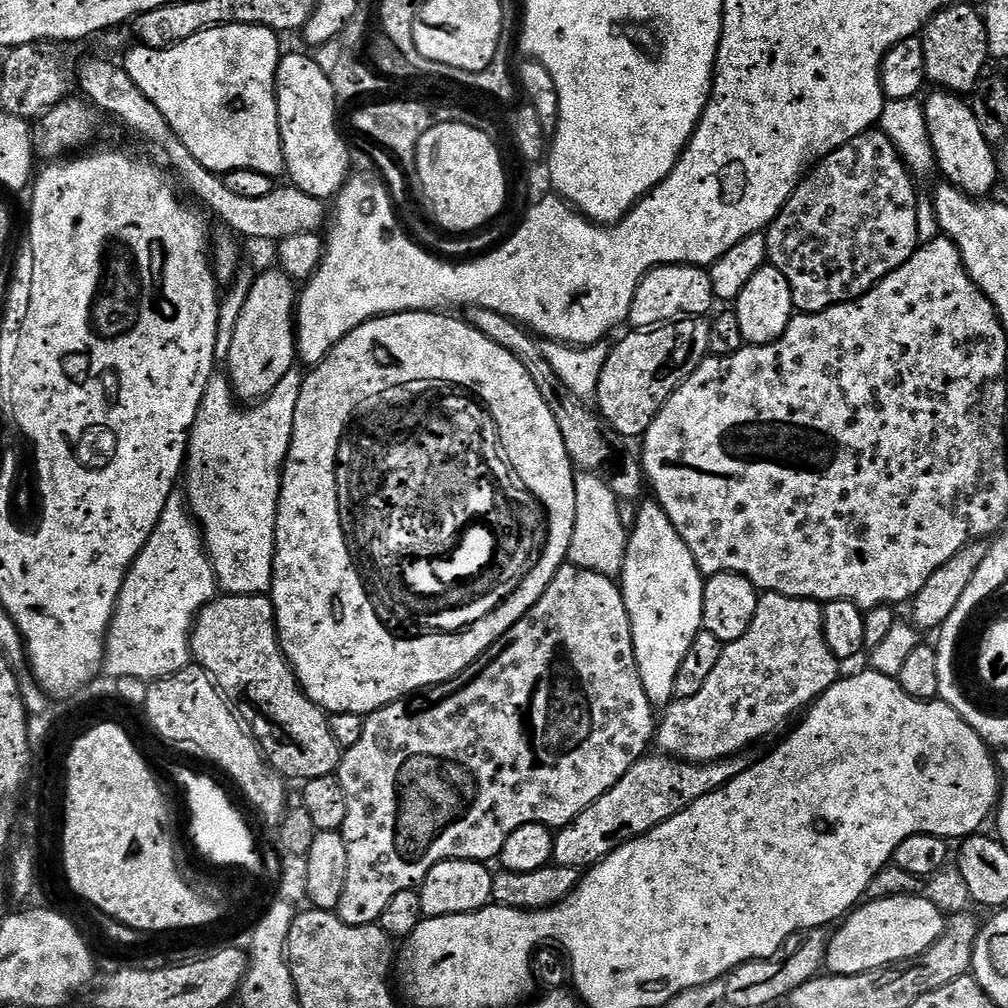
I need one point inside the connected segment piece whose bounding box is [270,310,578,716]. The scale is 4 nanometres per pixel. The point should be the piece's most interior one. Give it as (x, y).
(363, 626)

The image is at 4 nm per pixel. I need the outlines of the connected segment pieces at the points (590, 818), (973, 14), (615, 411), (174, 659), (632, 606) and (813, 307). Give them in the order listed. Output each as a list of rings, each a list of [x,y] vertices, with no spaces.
[[[645,754],[640,761],[625,776],[615,784],[609,792],[602,794],[598,802],[594,802],[574,823],[566,825],[555,833],[556,845],[554,846],[553,861],[561,868],[569,870],[587,870],[593,864],[598,864],[611,855],[613,849],[620,848],[629,840],[636,840],[640,836],[647,836],[648,832],[654,830],[662,822],[669,820],[674,814],[678,814],[683,808],[688,808],[695,800],[710,794],[716,788],[722,788],[728,781],[734,779],[749,768],[749,761],[744,761],[743,755],[732,756],[726,760],[718,760],[711,764],[690,764],[683,760],[677,760],[667,754]]]
[[[954,2],[948,8],[936,13],[922,29],[922,39],[926,50],[926,74],[937,89],[953,94],[970,94],[985,75],[984,67],[990,64],[988,55],[988,35],[981,9],[971,8],[968,4]]]
[[[688,318],[683,322],[673,322],[651,330],[632,330],[629,331],[629,333],[629,336],[626,337],[625,340],[617,342],[616,349],[614,347],[611,349],[611,352],[608,355],[608,361],[604,364],[604,370],[600,375],[600,382],[596,387],[596,395],[594,398],[596,402],[600,402],[600,406],[598,406],[599,411],[614,431],[619,432],[620,435],[625,438],[633,438],[632,436],[640,438],[647,432],[648,427],[652,425],[654,418],[660,413],[664,403],[682,387],[686,382],[686,378],[690,378],[690,374],[694,374],[694,370],[698,370],[698,366],[704,360],[708,359],[710,355],[710,334],[712,333],[712,325],[704,318]]]
[[[173,494],[168,499],[166,506],[160,515],[158,526],[150,534],[150,538],[146,542],[146,546],[138,554],[138,558],[132,563],[132,569],[129,570],[127,578],[124,580],[124,585],[120,591],[120,601],[116,603],[116,613],[112,616],[112,627],[108,634],[108,642],[106,645],[106,659],[104,661],[103,671],[109,672],[112,678],[126,675],[127,677],[140,678],[147,682],[153,680],[161,680],[167,676],[172,676],[175,672],[180,672],[183,668],[189,667],[190,661],[193,659],[192,645],[190,637],[193,635],[194,627],[192,623],[207,609],[208,605],[216,599],[218,595],[218,581],[216,571],[212,565],[212,559],[208,556],[208,545],[204,542],[204,533],[200,530],[200,525],[196,522],[196,517],[192,515],[185,497],[180,494]]]
[[[651,503],[639,505],[636,525],[630,528],[622,591],[632,623],[642,686],[653,706],[667,706],[676,696],[678,670],[694,638],[702,631],[706,580],[694,562],[694,554],[690,554],[690,546],[686,546],[663,506]]]
[[[869,130],[864,135],[856,136],[850,142],[846,142],[838,150],[834,150],[829,156],[824,157],[819,164],[815,165],[805,175],[804,179],[792,191],[792,197],[786,201],[783,210],[772,219],[772,223],[766,229],[768,259],[771,267],[778,269],[786,278],[786,282],[790,282],[792,287],[792,307],[797,313],[825,312],[826,309],[832,308],[836,304],[849,304],[852,300],[859,300],[861,296],[867,294],[877,284],[881,284],[890,273],[901,268],[911,258],[922,243],[918,234],[918,210],[920,204],[918,199],[916,200],[915,182],[917,183],[913,173],[905,164],[904,157],[900,155],[900,152],[894,146],[894,142],[890,142],[888,135],[879,130]]]

